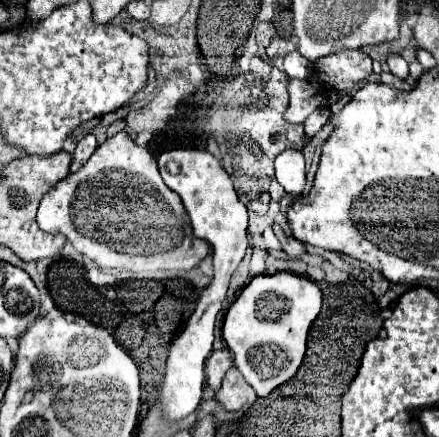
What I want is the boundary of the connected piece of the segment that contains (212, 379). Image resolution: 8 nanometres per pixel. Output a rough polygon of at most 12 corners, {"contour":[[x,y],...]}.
{"contour":[[228,349],[214,351],[206,359],[206,383],[212,391],[228,369],[232,355]]}

